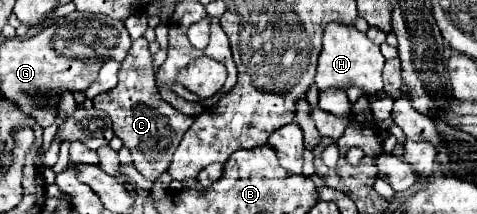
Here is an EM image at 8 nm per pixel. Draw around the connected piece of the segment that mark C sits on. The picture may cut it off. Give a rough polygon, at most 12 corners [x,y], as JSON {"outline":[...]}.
{"outline":[[132,41],[119,84],[95,96],[149,180],[193,116],[155,86],[149,42]]}

